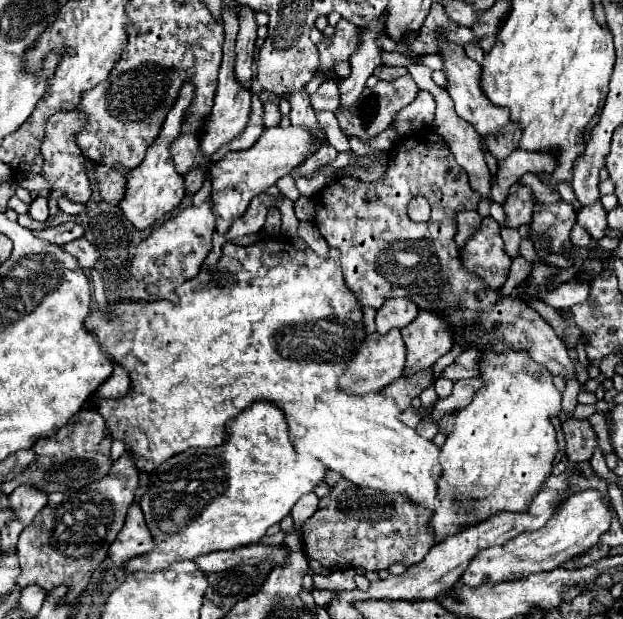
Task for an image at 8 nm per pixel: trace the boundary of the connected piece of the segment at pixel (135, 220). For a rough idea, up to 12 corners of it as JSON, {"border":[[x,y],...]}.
{"border":[[185,83],[143,163],[129,171],[123,215],[135,229],[165,219],[185,197],[169,145],[195,87]]}

